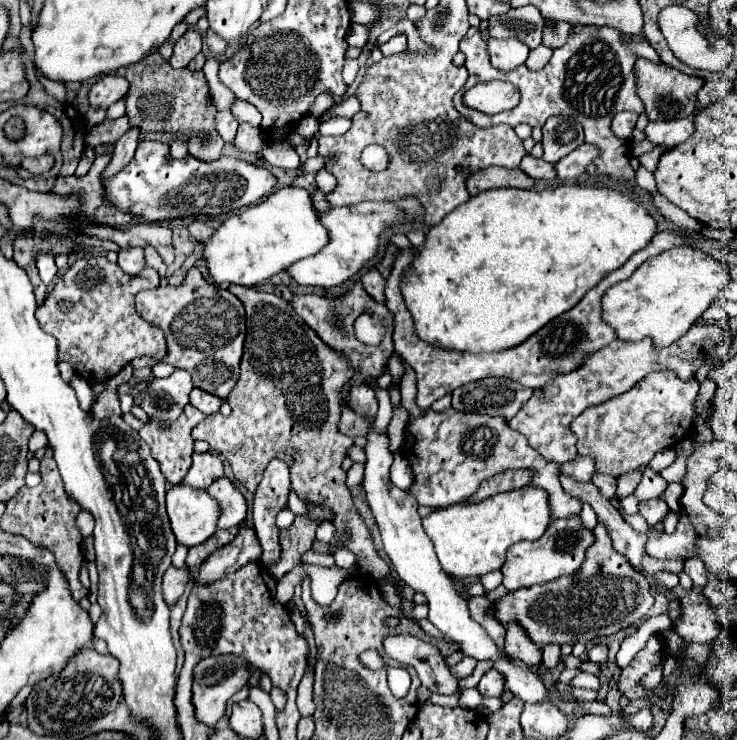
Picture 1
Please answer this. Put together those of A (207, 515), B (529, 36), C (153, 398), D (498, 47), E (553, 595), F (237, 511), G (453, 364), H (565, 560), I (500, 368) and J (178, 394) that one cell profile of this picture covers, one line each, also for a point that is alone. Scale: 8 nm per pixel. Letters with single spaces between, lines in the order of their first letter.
A
B
C J
D
E
F
G I
H

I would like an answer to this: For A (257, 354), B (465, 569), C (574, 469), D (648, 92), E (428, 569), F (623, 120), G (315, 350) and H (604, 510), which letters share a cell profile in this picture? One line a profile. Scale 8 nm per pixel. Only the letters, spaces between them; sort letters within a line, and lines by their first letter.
A G
B
C
D
E
F
H

